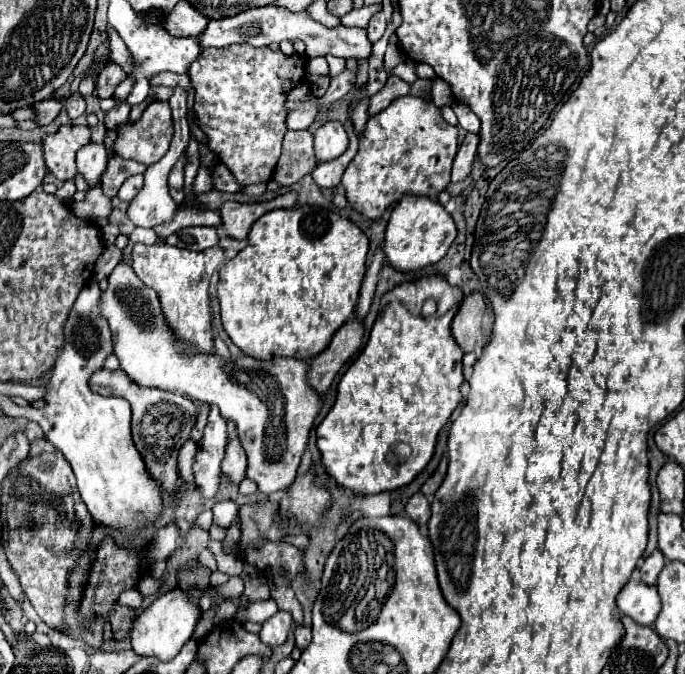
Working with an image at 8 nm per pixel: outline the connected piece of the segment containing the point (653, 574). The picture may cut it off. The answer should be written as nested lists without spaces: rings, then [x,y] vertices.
[[[655,549],[655,551],[643,561],[643,565],[641,565],[641,569],[639,569],[641,581],[647,583],[647,585],[655,585],[655,583],[657,583],[657,575],[661,573],[663,565],[665,565],[665,557],[663,557],[663,553],[661,553],[659,549]]]

